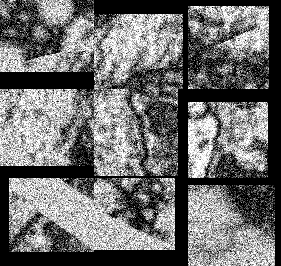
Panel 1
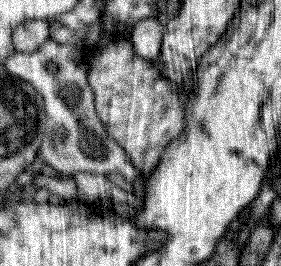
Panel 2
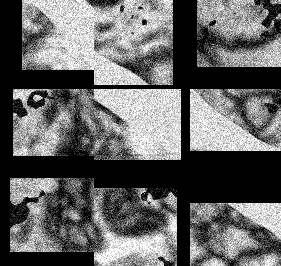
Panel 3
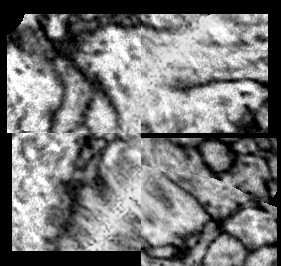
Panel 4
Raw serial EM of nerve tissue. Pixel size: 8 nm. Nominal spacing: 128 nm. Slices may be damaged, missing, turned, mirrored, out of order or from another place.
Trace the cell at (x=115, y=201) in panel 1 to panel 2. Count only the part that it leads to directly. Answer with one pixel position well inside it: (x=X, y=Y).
(x=147, y=37)

